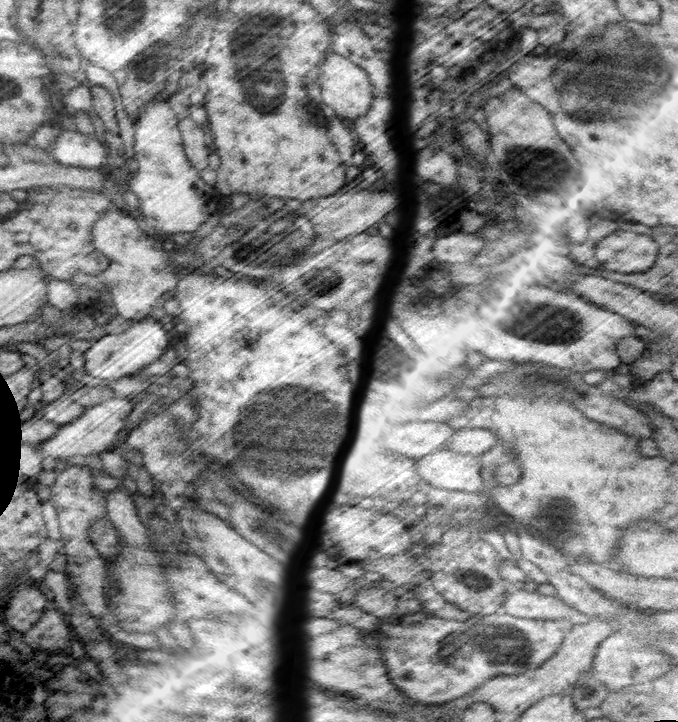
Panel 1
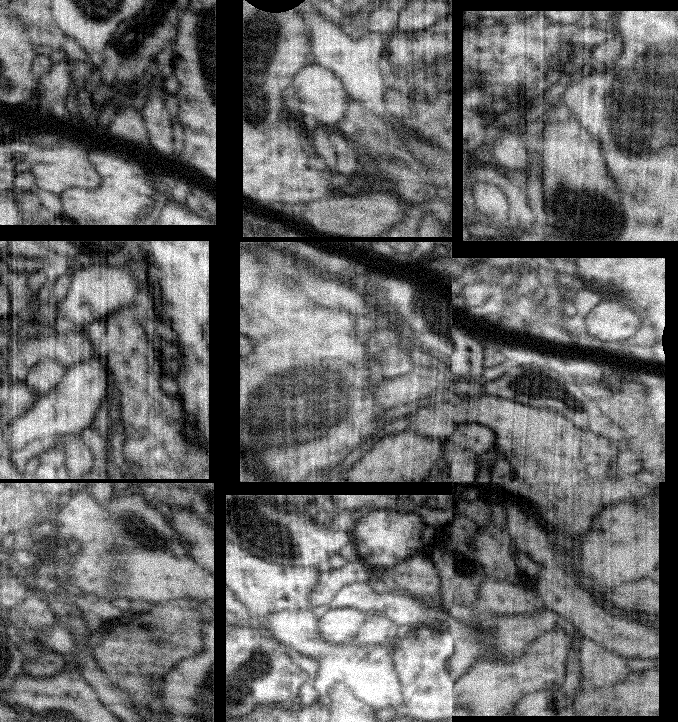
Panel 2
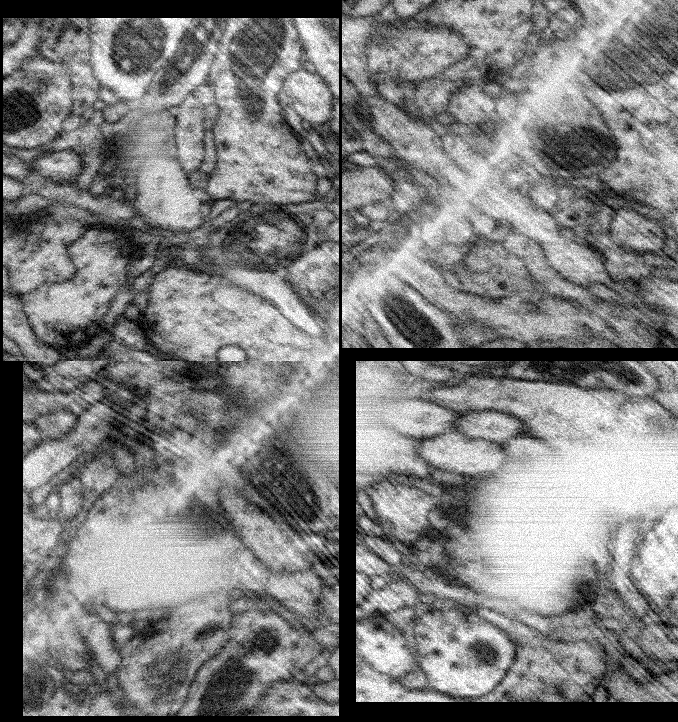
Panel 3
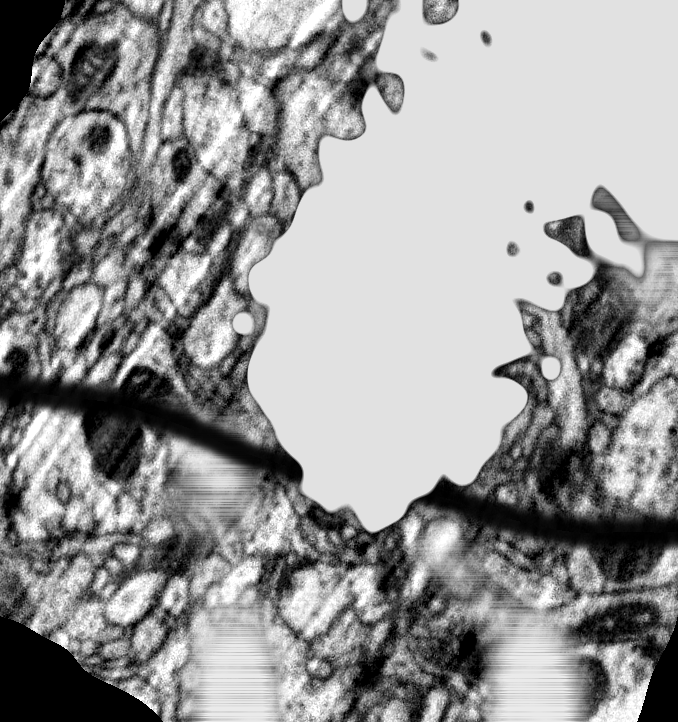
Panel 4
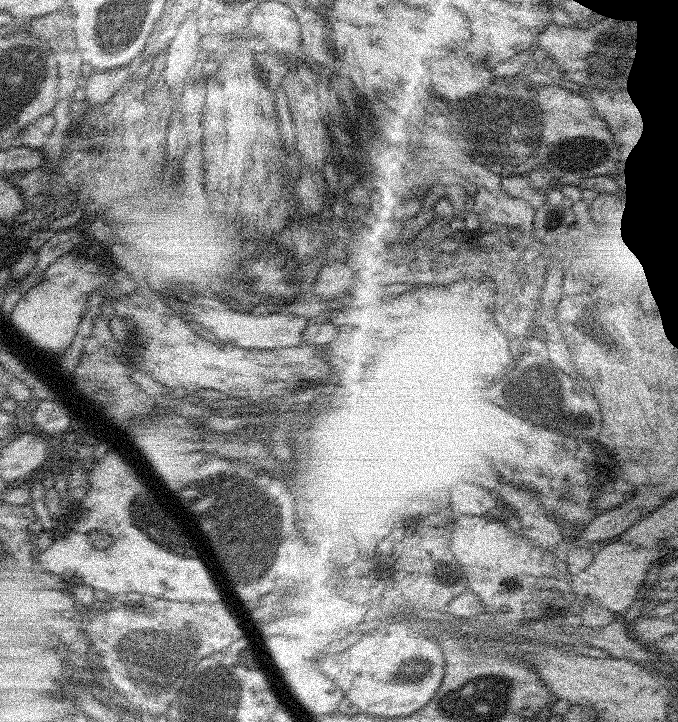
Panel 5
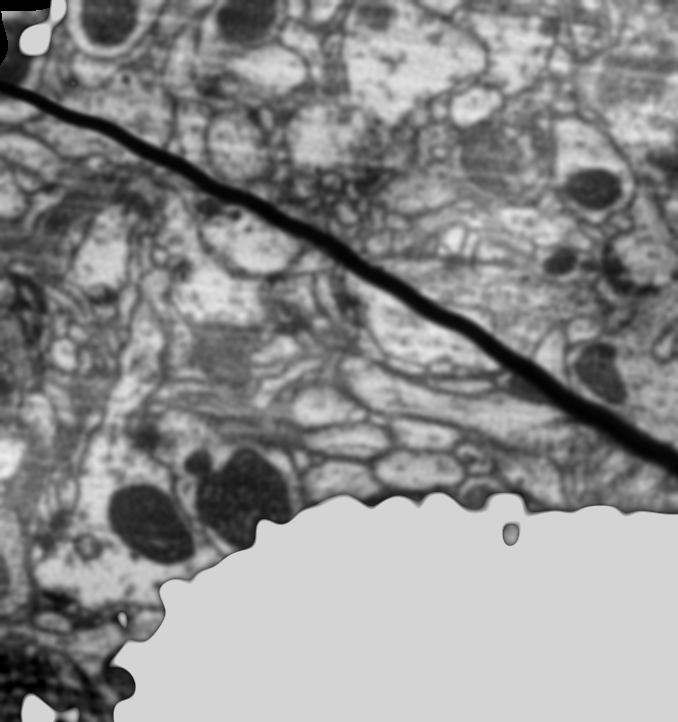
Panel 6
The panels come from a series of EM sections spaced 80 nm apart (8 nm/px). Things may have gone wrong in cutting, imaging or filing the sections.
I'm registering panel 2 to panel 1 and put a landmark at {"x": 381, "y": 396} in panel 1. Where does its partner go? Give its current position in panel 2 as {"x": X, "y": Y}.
{"x": 447, "y": 357}

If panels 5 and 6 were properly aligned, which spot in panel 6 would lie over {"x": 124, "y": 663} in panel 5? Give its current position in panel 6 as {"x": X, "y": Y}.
{"x": 114, "y": 683}

